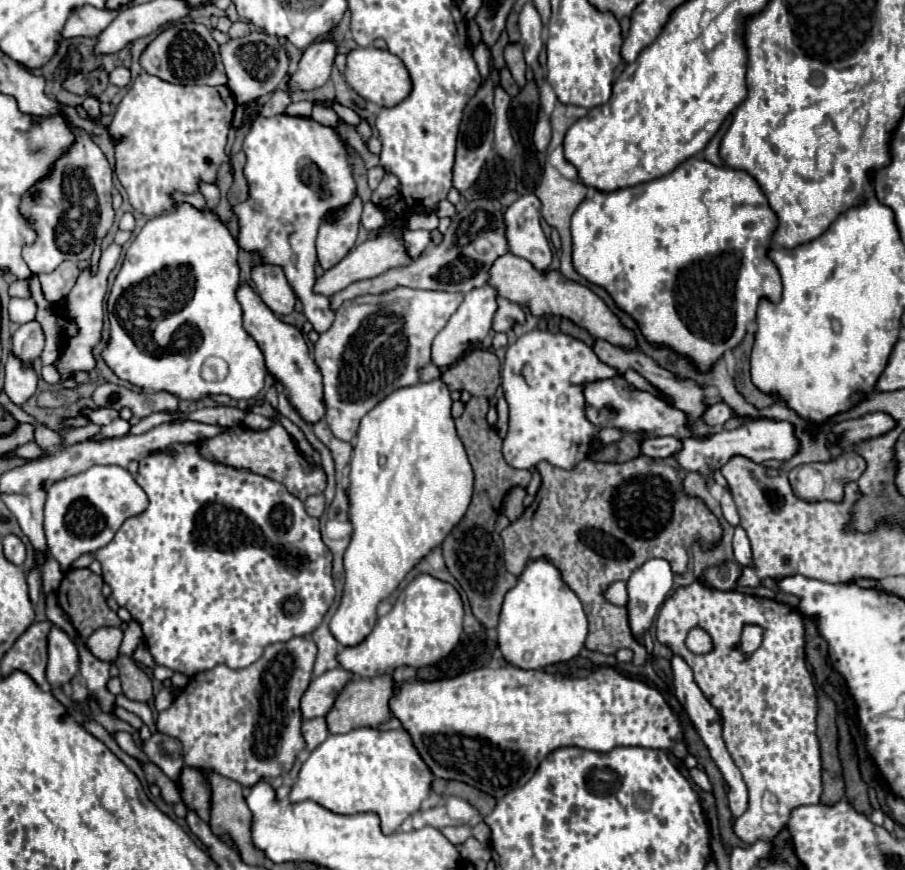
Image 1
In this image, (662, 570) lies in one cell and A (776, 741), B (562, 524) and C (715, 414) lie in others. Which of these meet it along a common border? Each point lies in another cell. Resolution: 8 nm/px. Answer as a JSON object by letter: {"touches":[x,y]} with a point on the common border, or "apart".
{"A":{"touches":[661,605]},"B":{"touches":[651,559]},"C":"apart"}

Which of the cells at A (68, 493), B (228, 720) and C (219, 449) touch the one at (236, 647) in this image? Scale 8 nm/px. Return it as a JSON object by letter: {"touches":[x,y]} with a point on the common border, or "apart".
{"A":{"touches":[122,522]},"B":{"touches":[251,663]},"C":{"touches":[252,471]}}

